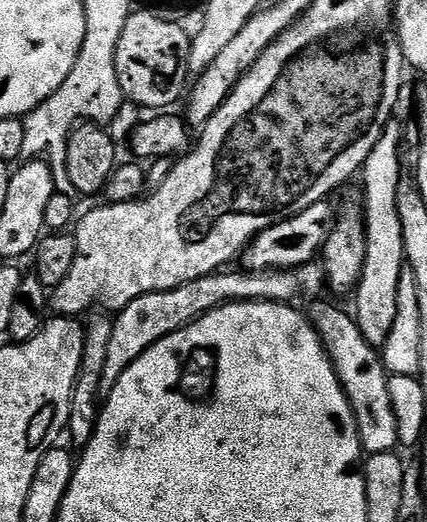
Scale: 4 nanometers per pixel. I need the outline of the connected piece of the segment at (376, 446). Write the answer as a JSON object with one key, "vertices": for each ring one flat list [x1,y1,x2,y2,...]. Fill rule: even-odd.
{"vertices":[[314,301,308,310,308,318,314,325,314,332,320,337,326,355,336,369,336,377,350,402,352,413,356,417,358,432,362,438,362,450,366,455,375,455,385,451,394,451,400,443,400,430,396,409,392,405,388,383,391,374,386,369,379,348,368,343,360,331,355,316,337,307,334,303]]}

